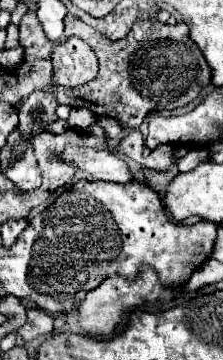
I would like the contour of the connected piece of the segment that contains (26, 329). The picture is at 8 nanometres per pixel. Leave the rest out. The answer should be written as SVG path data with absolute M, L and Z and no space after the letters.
M28 309L28 321L24 327L18 329L24 341L32 341L40 335L50 335L52 333L52 317L42 311L42 309Z

